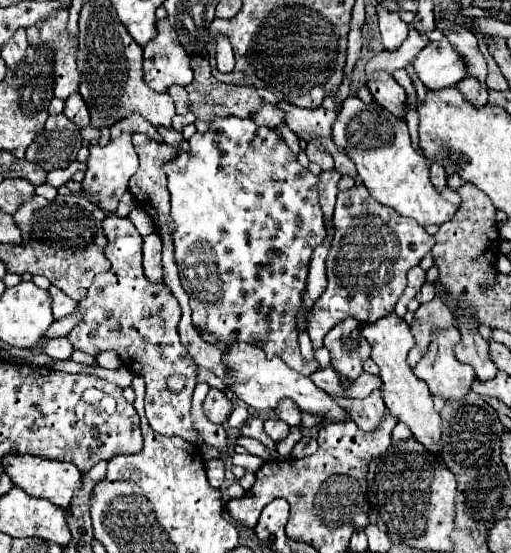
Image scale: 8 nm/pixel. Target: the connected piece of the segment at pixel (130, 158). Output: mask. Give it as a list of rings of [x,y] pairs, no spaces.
[[[123,133],[115,139],[111,139],[105,147],[93,145],[89,147],[89,159],[87,159],[87,169],[85,169],[85,179],[83,179],[83,191],[97,197],[99,199],[99,207],[103,211],[115,211],[117,203],[121,199],[121,195],[127,191],[127,183],[131,179],[131,175],[137,171],[139,167],[139,159],[137,153],[133,149],[131,143],[131,135]]]

